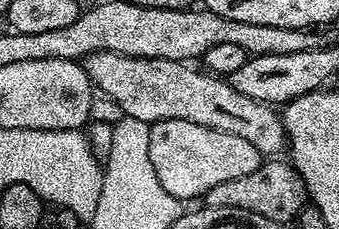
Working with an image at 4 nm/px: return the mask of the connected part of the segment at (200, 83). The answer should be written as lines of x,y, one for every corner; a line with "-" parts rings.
93,52
85,57
84,67
95,88
112,94
112,98
120,102
123,116
147,122
187,120
245,138
263,154
278,154
281,148
283,151
284,129
279,113
261,100
240,94
240,90
231,86
229,79
205,70
197,72
194,66
181,60
132,58
111,52

